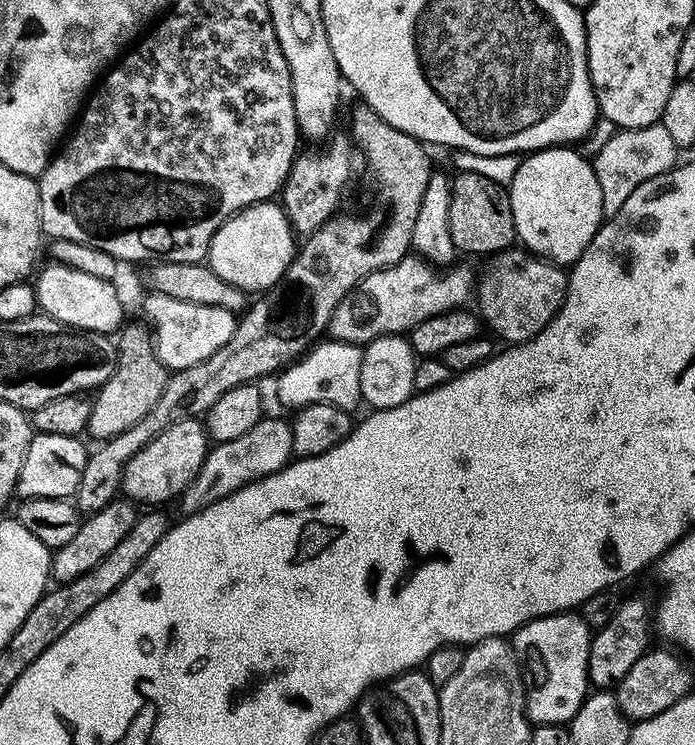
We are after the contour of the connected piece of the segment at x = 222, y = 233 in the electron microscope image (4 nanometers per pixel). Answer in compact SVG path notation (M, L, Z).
M261 202L252 204L249 208L244 208L238 214L234 214L216 231L208 247L206 263L214 270L214 274L218 274L218 278L238 286L244 293L264 294L275 289L287 277L288 267L292 265L292 259L296 257L297 251L298 236L288 216L284 213L283 207L276 202Z

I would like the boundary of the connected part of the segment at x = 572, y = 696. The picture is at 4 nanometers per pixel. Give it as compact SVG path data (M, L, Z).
M572 610L556 612L552 616L539 616L538 619L526 622L517 632L512 633L510 643L513 652L518 657L520 671L526 685L524 710L533 725L554 724L564 726L571 722L574 714L578 714L582 702L590 694L588 659L590 658L593 635L593 629L588 627L583 616Z

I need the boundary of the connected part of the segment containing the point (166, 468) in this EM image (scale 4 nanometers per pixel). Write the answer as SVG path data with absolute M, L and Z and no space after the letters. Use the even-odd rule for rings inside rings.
M189 418L172 421L169 428L162 430L162 434L158 434L145 448L138 450L138 454L134 454L134 458L130 458L130 462L126 462L124 477L120 480L123 495L128 495L129 498L127 497L127 499L129 501L145 500L146 503L150 504L148 506L160 506L156 504L170 499L171 496L177 495L176 497L179 497L187 491L193 478L200 473L200 468L204 465L204 460L208 457L209 451L210 437L203 419Z

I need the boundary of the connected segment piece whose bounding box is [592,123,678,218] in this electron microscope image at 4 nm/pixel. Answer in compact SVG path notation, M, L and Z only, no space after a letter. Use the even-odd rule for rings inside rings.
M661 123L644 128L623 129L614 134L592 160L595 176L602 189L603 212L608 218L620 212L623 203L642 182L663 176L678 162L677 146Z

